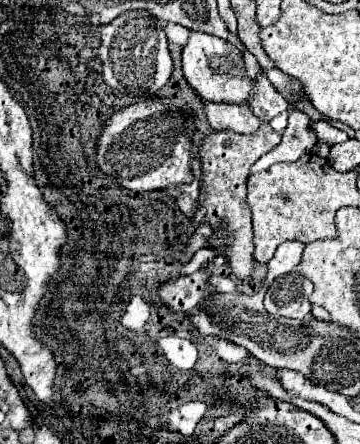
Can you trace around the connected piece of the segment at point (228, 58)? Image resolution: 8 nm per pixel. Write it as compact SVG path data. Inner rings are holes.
M192 32L188 44L182 50L182 70L188 84L198 92L200 98L210 102L226 102L226 104L248 104L252 98L252 90L256 86L254 80L246 76L246 66L240 50L222 40L204 32Z

